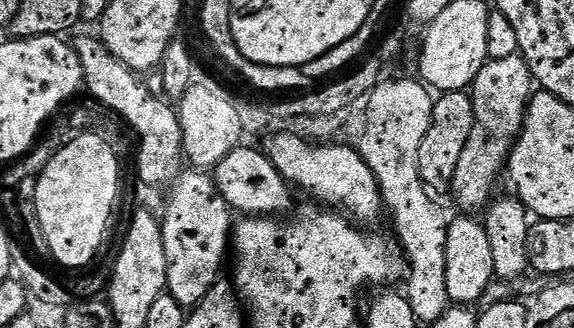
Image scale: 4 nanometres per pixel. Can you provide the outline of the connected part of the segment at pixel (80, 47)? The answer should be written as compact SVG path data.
M95 35L80 36L74 40L74 47L78 54L78 62L82 62L86 92L89 92L100 104L105 104L112 112L117 112L130 127L136 131L140 139L140 153L136 156L136 168L140 171L140 180L144 184L168 184L172 180L172 189L168 192L168 205L162 214L160 225L162 242L166 252L167 295L174 297L186 310L199 304L216 284L221 275L220 263L224 260L224 252L230 248L230 233L234 228L233 209L220 197L216 189L216 181L207 171L189 170L180 172L180 160L184 156L182 126L180 114L175 107L167 104L167 99L150 94L147 83L131 68L127 68Z

